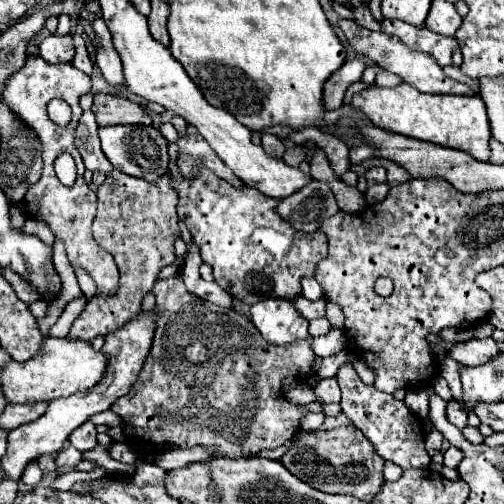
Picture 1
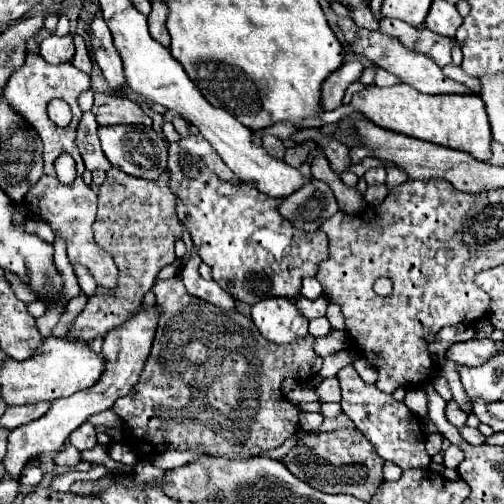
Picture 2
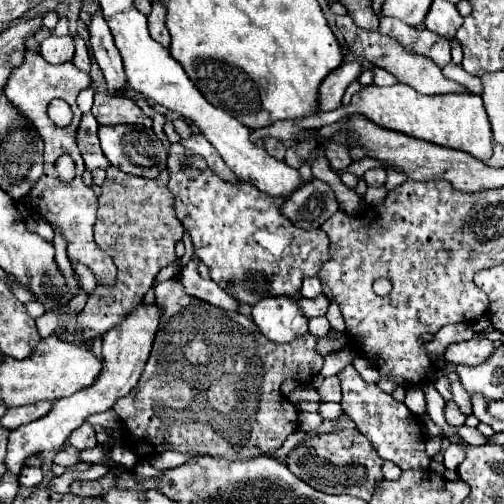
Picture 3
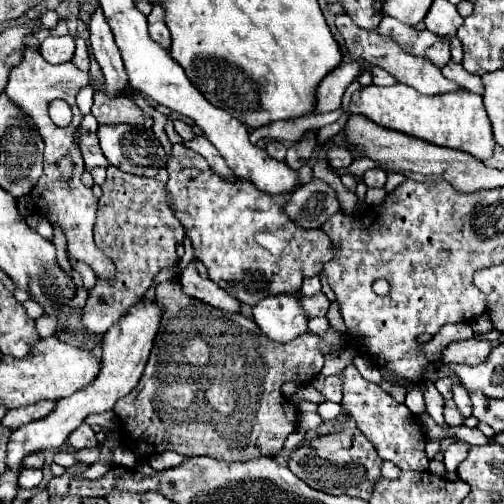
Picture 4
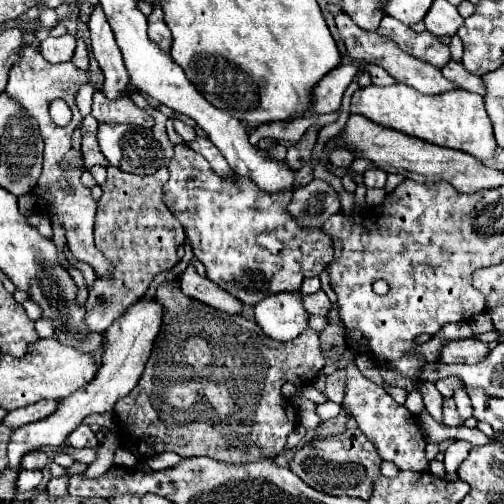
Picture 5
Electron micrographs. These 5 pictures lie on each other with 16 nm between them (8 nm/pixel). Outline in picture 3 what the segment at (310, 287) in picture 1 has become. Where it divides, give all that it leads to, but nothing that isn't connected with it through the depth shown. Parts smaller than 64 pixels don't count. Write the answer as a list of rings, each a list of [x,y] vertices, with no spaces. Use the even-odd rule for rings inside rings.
[[[314,276],[314,278],[304,278],[304,284],[302,284],[302,290],[300,290],[300,294],[302,296],[308,296],[308,298],[312,298],[312,296],[318,296],[322,292],[322,284],[320,284],[320,280]]]

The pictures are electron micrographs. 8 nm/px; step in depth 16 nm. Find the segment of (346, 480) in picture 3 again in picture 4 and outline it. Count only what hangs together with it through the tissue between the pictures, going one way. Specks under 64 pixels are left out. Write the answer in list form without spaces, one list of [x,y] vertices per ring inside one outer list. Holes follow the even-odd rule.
[[[346,428],[340,434],[308,440],[292,454],[288,468],[308,486],[320,492],[326,492],[332,496],[346,494],[346,496],[370,500],[374,492],[374,482],[382,476],[380,464],[382,464],[382,458],[378,456],[372,442],[358,428]]]

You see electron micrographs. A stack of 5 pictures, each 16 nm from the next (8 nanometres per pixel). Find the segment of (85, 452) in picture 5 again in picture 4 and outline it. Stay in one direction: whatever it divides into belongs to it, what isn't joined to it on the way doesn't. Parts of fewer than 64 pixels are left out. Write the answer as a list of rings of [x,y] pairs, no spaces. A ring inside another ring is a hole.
[[[82,448],[82,450],[74,450],[74,458],[76,458],[78,462],[92,464],[94,460],[98,460],[98,448]]]

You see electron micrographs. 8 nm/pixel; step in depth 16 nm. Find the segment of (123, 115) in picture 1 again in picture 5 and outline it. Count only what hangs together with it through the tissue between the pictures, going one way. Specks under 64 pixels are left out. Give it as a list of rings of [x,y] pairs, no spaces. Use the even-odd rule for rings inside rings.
[[[100,90],[92,96],[92,116],[98,122],[122,122],[122,124],[138,124],[144,128],[154,128],[154,118],[138,108],[130,96],[122,96],[118,100],[108,100]]]

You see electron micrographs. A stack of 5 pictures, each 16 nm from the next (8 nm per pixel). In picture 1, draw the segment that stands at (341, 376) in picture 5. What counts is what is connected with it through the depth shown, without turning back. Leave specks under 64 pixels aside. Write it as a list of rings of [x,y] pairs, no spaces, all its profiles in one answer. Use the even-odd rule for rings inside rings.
[[[326,378],[320,380],[320,384],[314,388],[318,402],[326,404],[326,402],[338,402],[340,400],[340,386],[336,382],[336,378]]]

